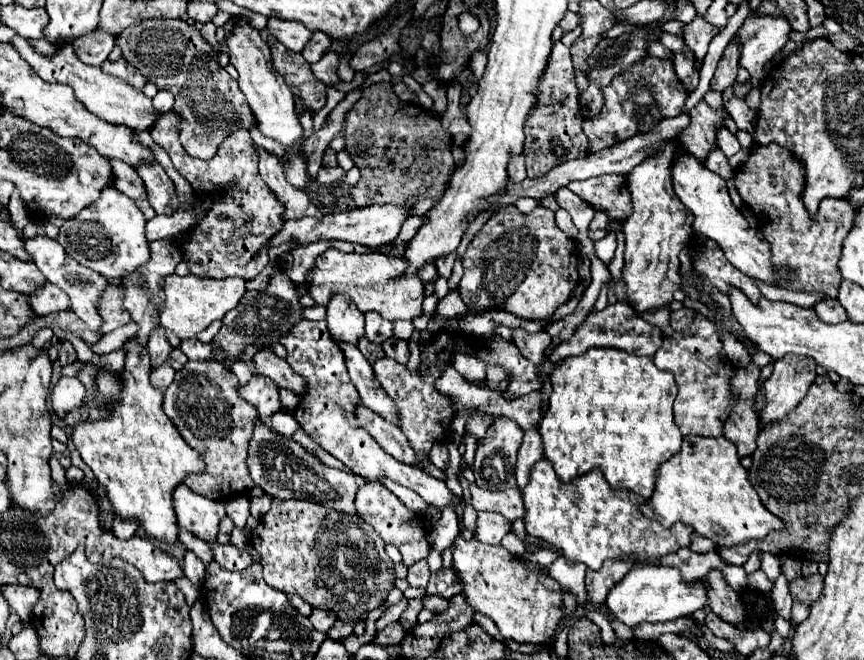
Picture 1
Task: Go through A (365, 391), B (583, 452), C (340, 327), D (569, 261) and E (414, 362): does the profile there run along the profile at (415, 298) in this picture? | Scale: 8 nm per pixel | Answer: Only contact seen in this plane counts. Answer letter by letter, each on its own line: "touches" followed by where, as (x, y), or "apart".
A: apart
B: apart
C: touches (349, 296)
D: apart
E: apart

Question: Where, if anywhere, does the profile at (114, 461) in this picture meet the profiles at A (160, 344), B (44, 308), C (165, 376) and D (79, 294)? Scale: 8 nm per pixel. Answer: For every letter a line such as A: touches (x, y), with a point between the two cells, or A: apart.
A: touches (149, 355)
B: apart
C: touches (151, 382)
D: apart

